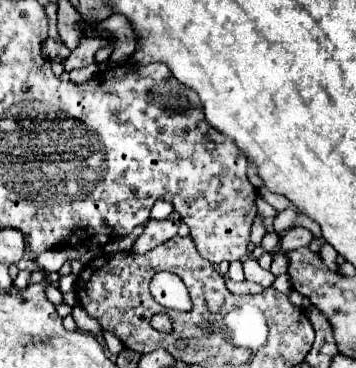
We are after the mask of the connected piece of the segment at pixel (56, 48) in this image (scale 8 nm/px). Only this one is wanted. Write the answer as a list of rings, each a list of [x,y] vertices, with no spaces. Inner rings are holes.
[[[49,37],[44,41],[42,52],[48,60],[54,60],[56,56],[60,56],[65,60],[71,54],[71,50],[63,43],[58,44],[54,39]]]

